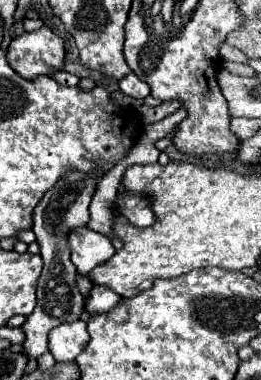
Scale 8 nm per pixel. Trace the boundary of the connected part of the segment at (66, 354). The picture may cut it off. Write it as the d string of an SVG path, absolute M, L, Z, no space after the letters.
M85 321L65 323L49 333L49 353L57 363L71 363L87 347L89 333Z

